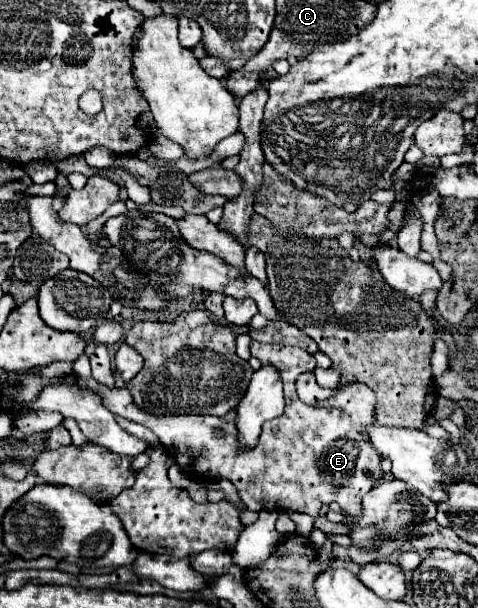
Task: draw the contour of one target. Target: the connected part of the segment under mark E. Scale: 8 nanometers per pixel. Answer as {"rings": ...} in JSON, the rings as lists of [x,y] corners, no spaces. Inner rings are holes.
{"rings":[[[259,341],[251,343],[251,355],[257,357],[259,361],[263,361],[265,365],[275,365],[281,371],[281,379],[285,385],[285,413],[273,421],[263,423],[263,431],[261,437],[257,441],[257,447],[245,451],[239,447],[237,441],[237,427],[235,423],[223,423],[219,417],[211,417],[211,415],[167,415],[167,417],[155,417],[155,415],[147,415],[141,409],[137,409],[137,405],[133,403],[133,397],[129,395],[127,389],[109,389],[105,387],[105,391],[101,391],[103,403],[107,409],[115,411],[117,415],[123,415],[129,421],[137,421],[141,425],[145,425],[147,429],[151,429],[161,445],[167,449],[167,453],[173,457],[173,461],[187,471],[193,479],[195,473],[205,475],[209,481],[217,481],[219,477],[229,479],[241,501],[247,505],[249,511],[299,511],[299,513],[307,513],[313,519],[321,517],[321,513],[325,511],[325,507],[329,507],[331,503],[341,503],[345,507],[345,511],[349,511],[349,519],[359,519],[361,517],[361,499],[363,495],[373,487],[373,481],[377,477],[381,477],[381,457],[375,453],[375,449],[369,443],[369,453],[365,453],[367,449],[367,433],[365,433],[365,425],[359,425],[359,419],[347,417],[349,413],[361,413],[363,415],[363,397],[365,393],[361,391],[353,391],[353,395],[359,397],[351,397],[353,407],[347,403],[347,409],[343,407],[311,407],[299,401],[299,397],[295,395],[295,381],[303,371],[313,371],[315,359],[299,349],[299,347],[285,347],[285,345],[265,345]],[[213,427],[223,427],[223,431],[227,433],[225,439],[215,439],[211,435]]]}

